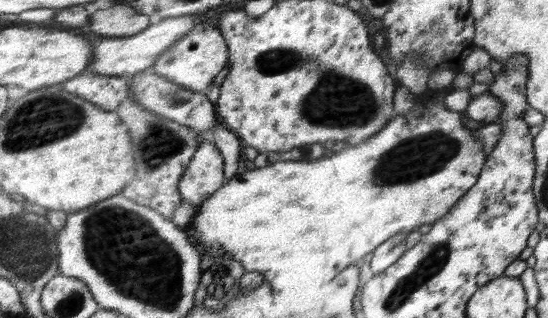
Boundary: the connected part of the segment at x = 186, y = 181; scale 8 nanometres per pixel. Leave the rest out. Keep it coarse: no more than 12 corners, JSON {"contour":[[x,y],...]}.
{"contour":[[216,143],[199,144],[177,184],[198,206],[224,186]]}

